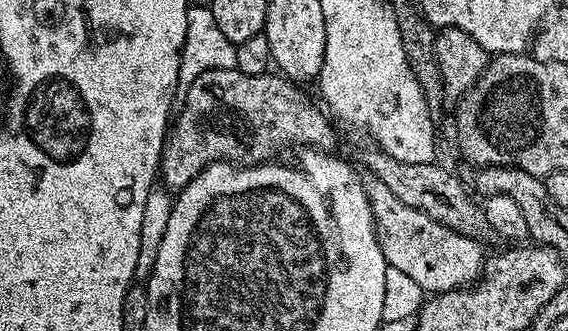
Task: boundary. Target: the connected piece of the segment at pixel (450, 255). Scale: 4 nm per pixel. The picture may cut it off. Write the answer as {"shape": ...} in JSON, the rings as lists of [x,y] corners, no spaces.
{"shape":[[[371,179],[365,188],[371,218],[375,221],[375,234],[390,268],[401,271],[401,275],[409,275],[427,295],[471,287],[480,280],[485,269],[484,246],[480,242],[429,219],[429,215],[413,207],[405,207],[385,183]]]}

